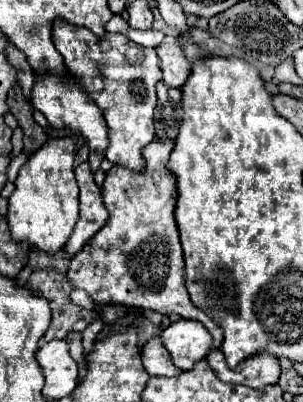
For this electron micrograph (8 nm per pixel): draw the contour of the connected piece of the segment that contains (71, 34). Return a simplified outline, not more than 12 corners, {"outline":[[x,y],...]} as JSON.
{"outline":[[58,18],[52,38],[106,118],[106,158],[144,170],[156,50]]}

